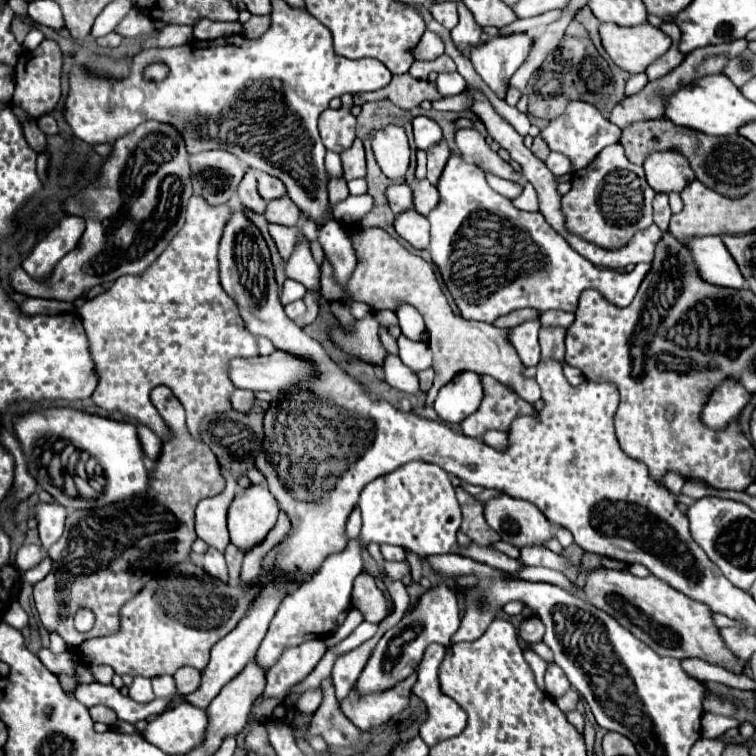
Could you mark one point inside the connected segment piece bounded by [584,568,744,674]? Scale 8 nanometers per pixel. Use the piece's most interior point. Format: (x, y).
(672, 624)

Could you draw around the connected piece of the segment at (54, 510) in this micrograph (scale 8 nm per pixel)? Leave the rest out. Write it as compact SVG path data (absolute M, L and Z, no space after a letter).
M50 502L50 504L36 504L34 508L34 518L38 520L38 534L42 540L42 546L48 548L52 546L64 532L64 520L66 520L66 510L64 506Z

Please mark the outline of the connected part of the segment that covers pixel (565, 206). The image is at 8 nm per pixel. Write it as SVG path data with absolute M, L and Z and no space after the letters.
M612 144L598 154L598 158L586 168L584 176L574 176L572 190L562 196L562 210L568 230L596 246L614 250L652 224L654 194L656 192L644 178L642 166L628 162L622 144Z

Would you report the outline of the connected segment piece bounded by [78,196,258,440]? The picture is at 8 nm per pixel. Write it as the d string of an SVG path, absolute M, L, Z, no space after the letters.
M192 196L186 210L186 224L170 240L168 248L158 260L138 276L120 276L106 292L84 302L78 308L78 316L84 322L92 358L98 372L98 388L92 394L92 402L106 412L122 412L132 420L138 420L152 428L160 438L168 440L170 432L158 410L150 402L150 392L156 386L168 386L186 410L188 430L198 438L198 426L206 412L230 410L230 394L234 390L228 380L226 366L232 358L248 358L258 354L256 336L244 328L244 322L236 310L236 302L220 286L218 274L218 244L224 226L230 218L226 204L210 206L202 196Z

